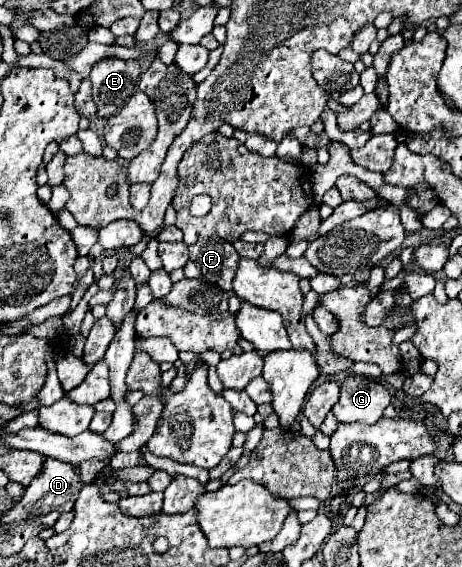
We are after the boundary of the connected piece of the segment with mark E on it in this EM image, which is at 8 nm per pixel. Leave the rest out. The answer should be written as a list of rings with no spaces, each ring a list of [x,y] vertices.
[[[103,57],[91,71],[93,101],[101,117],[115,115],[135,93],[141,75],[139,61]]]

